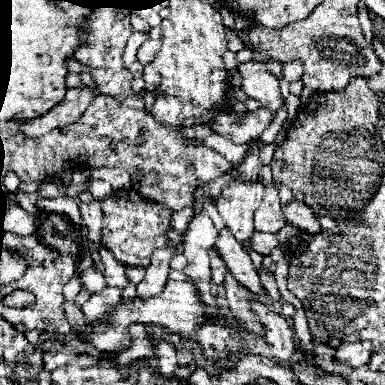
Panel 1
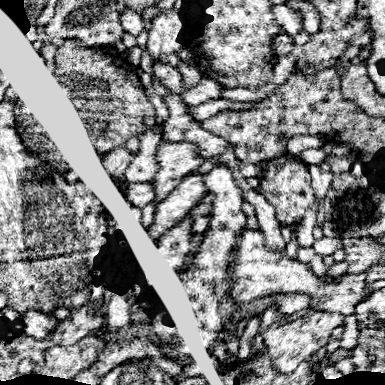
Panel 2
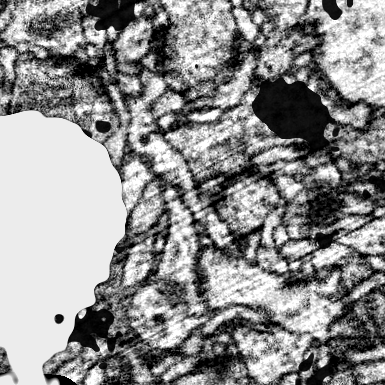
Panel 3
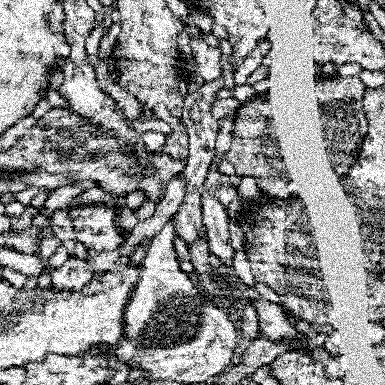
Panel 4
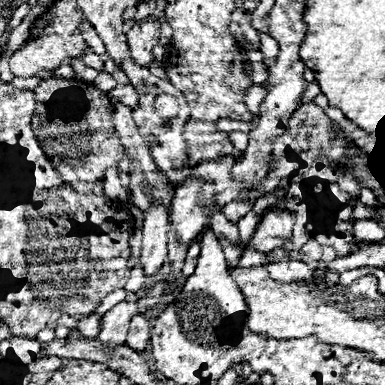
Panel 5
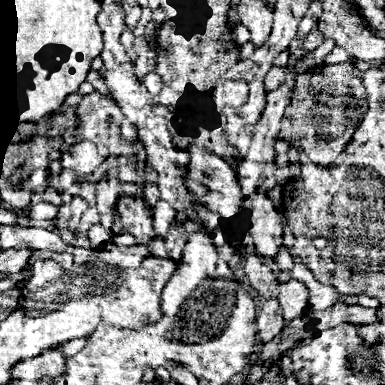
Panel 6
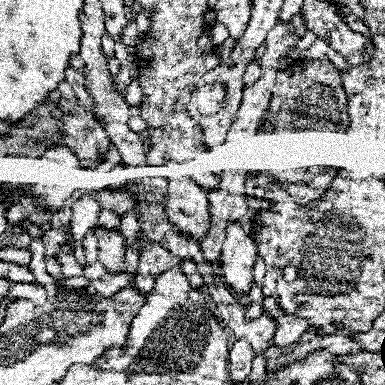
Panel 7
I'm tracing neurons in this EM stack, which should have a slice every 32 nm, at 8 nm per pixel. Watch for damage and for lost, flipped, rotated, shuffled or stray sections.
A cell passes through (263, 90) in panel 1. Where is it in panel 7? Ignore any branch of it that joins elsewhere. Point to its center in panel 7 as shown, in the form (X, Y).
(231, 7)

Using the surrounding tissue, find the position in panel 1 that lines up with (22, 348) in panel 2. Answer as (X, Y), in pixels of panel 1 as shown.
(372, 378)

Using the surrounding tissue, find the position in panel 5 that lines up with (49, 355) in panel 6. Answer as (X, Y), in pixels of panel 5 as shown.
(362, 362)

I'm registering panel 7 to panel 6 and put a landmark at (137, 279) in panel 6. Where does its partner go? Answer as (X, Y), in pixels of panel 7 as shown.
(108, 312)

